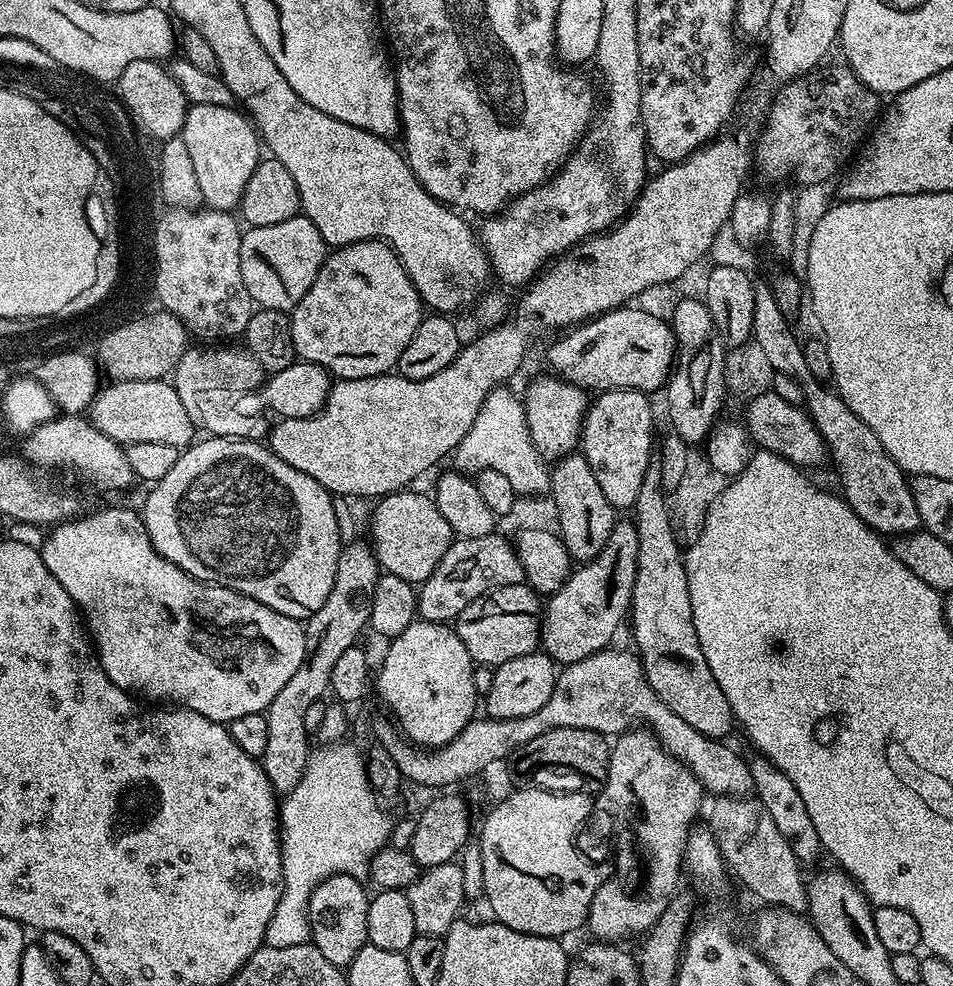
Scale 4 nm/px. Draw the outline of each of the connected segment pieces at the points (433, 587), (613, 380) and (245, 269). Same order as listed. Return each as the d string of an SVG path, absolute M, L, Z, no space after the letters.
M501 534L482 538L453 539L452 545L442 554L442 562L419 585L416 597L416 611L419 619L433 620L439 624L455 621L457 616L474 602L495 588L525 583L522 562L518 558L513 541Z
M625 306L622 308L616 308L613 312L604 312L601 316L595 317L583 326L575 327L573 330L567 331L564 337L561 340L556 340L552 345L548 348L548 364L553 373L555 375L565 379L571 380L573 384L579 384L581 388L585 390L593 390L592 388L596 388L595 391L597 393L609 392L610 390L614 390L615 388L625 388L626 390L638 390L639 392L643 392L645 394L652 394L652 391L655 388L663 389L665 387L666 381L674 367L674 361L676 359L676 354L678 351L678 345L676 343L676 336L672 332L671 323L667 319L664 320L660 316L655 316L652 312L647 312L644 308L632 308L636 306Z
M303 214L274 226L248 228L240 237L240 261L242 282L246 282L253 305L291 313L302 302L306 290L310 290L314 278L318 278L325 255L326 245L322 234L318 234L318 226Z

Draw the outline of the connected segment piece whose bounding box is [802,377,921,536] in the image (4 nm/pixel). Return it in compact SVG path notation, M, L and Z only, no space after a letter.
M817 377L812 379L808 388L802 388L804 406L827 442L831 461L840 476L844 502L880 535L897 536L917 531L921 527L920 515L907 475L884 450L869 424L854 414L851 405L839 393L825 388L823 381Z

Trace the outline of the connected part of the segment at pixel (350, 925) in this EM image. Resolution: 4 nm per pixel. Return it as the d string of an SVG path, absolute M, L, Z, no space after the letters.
M340 872L336 876L326 878L310 894L308 899L308 925L312 928L310 942L329 962L340 969L347 969L349 962L368 943L368 927L366 914L368 913L369 893L364 893L361 881L347 872Z

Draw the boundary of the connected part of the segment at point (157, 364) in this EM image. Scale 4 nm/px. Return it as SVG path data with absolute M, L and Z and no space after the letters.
M149 311L139 323L128 325L105 339L104 363L117 380L162 380L173 375L176 363L190 347L190 332L176 316L166 311Z

